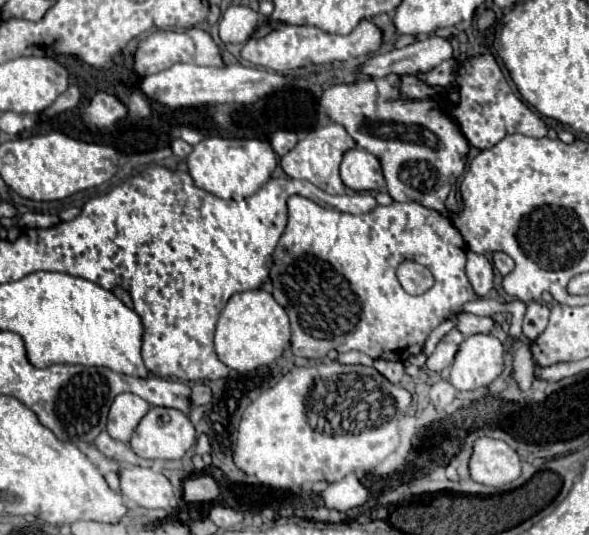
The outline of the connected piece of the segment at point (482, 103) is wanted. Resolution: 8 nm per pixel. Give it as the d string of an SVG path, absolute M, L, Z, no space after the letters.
M484 54L484 56L466 60L458 76L458 86L460 86L460 102L446 104L446 110L456 120L456 124L468 138L470 146L478 150L486 150L486 148L492 148L496 142L500 142L504 136L516 134L516 132L524 136L532 136L532 138L546 136L548 132L546 124L520 98L516 98L500 66L496 64L494 56Z

